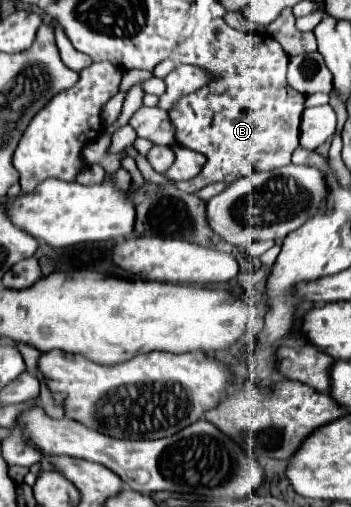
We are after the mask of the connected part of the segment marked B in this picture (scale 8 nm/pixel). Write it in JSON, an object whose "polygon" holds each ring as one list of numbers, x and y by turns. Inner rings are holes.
{"polygon":[[217,19,215,27,207,27,205,31,195,33,187,41,183,41,175,49,173,61,197,65,213,75,213,81,207,83,209,89,189,93,169,109,171,123,177,131,177,143,207,157,201,173,189,181,175,183,177,189,185,193,197,193,199,189,215,181,233,183,237,181,237,177,245,177,251,171,271,171,291,163,291,153,299,145,299,121,305,109,305,97,289,87,285,79,285,63,289,61,289,57,273,37,235,31,223,19]]}

